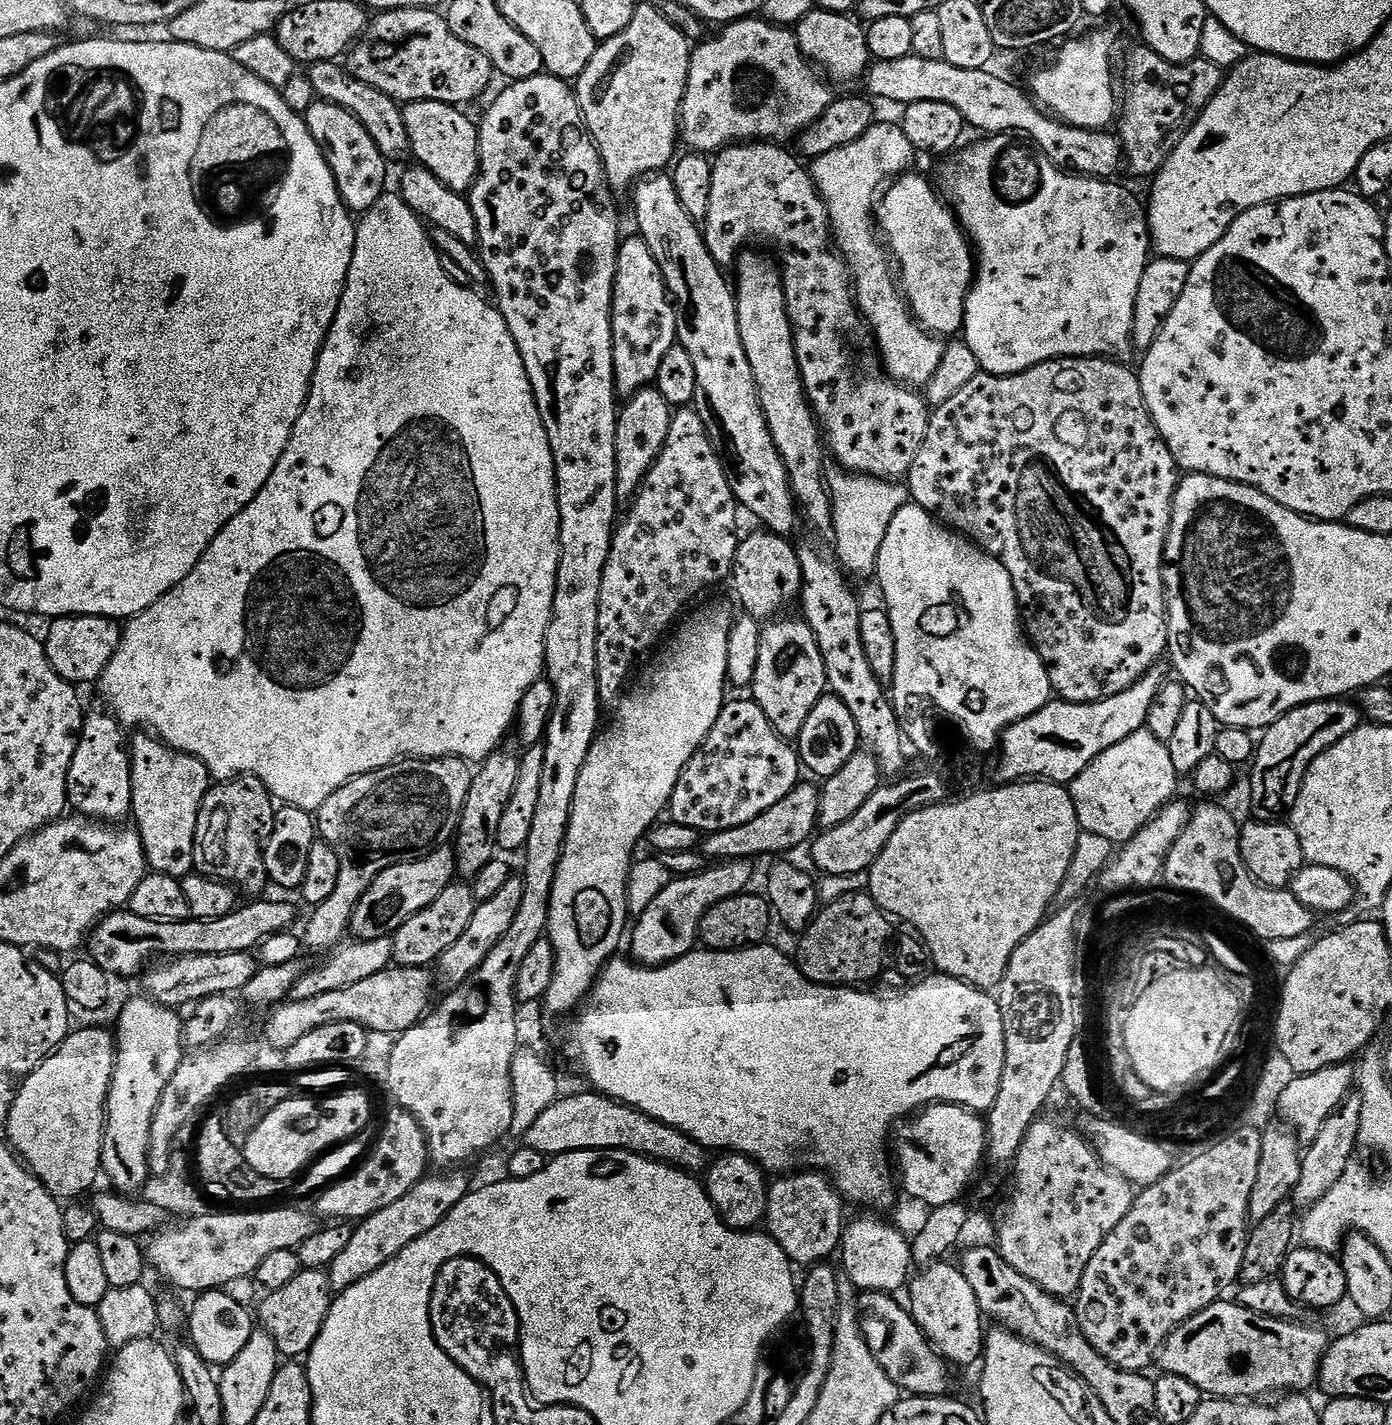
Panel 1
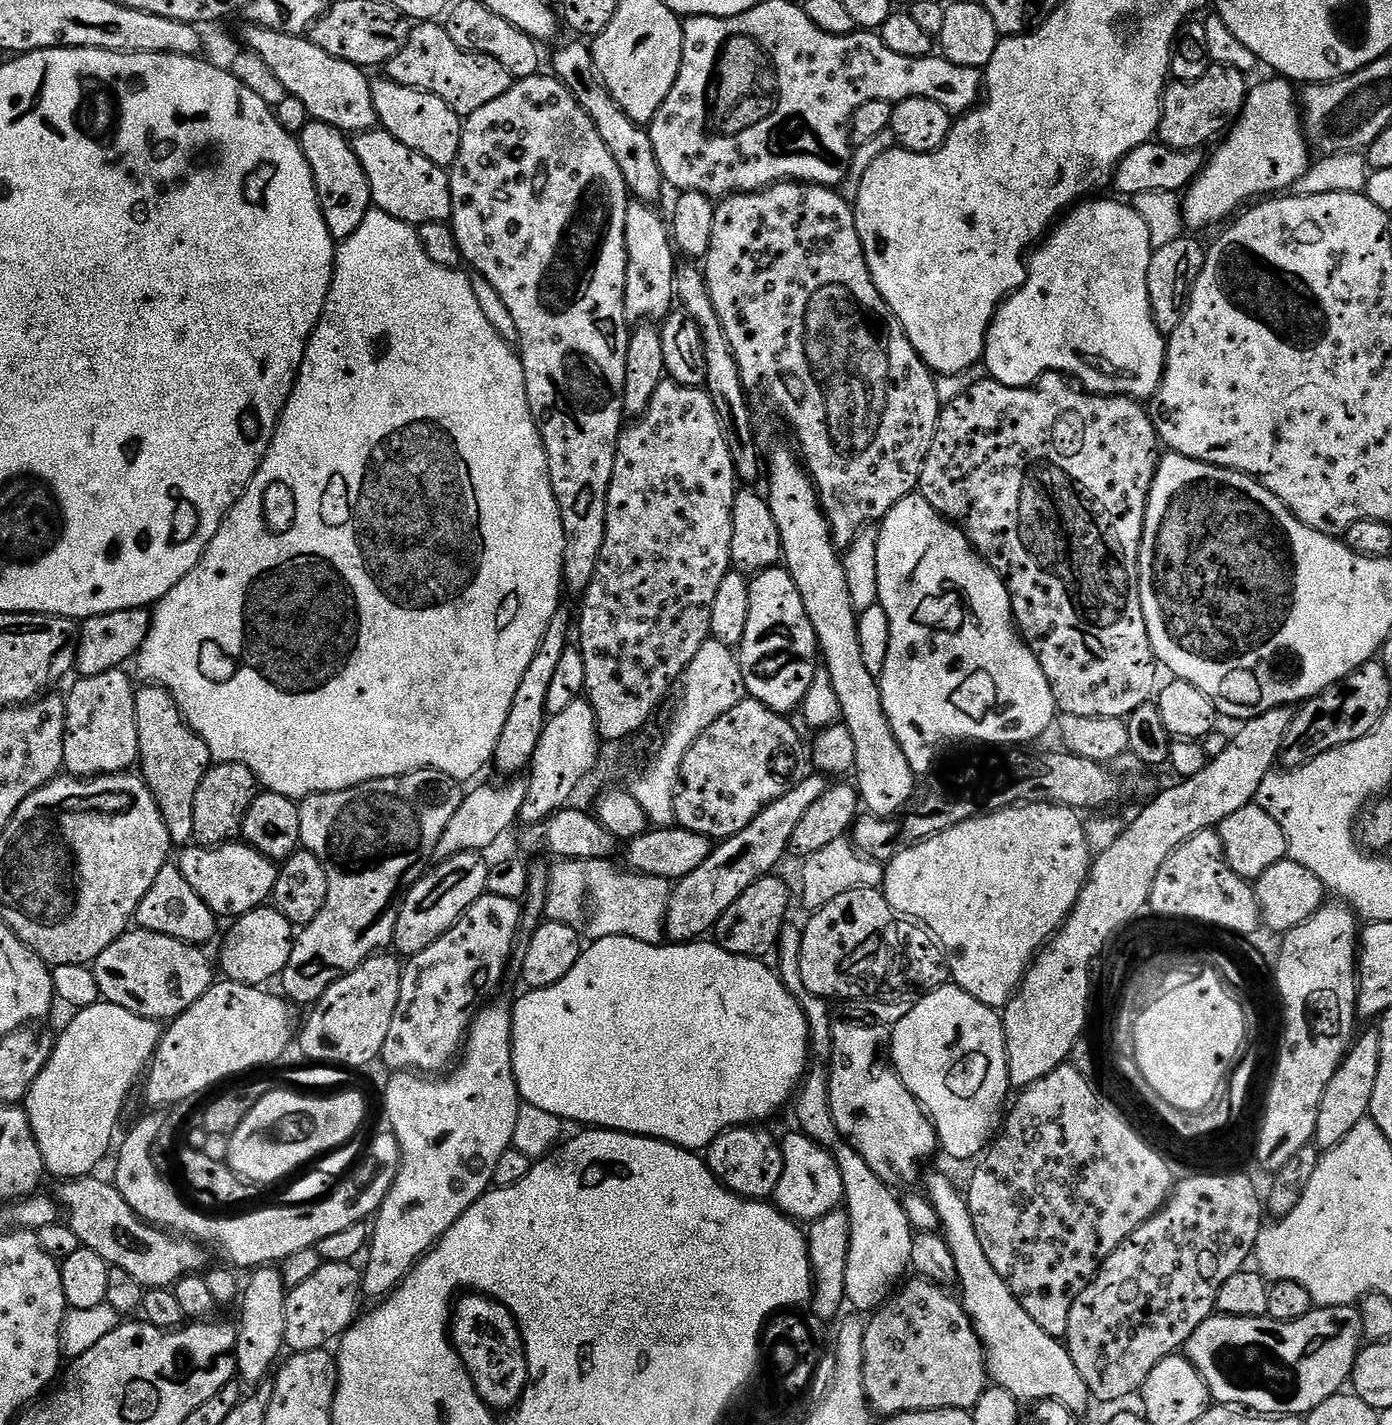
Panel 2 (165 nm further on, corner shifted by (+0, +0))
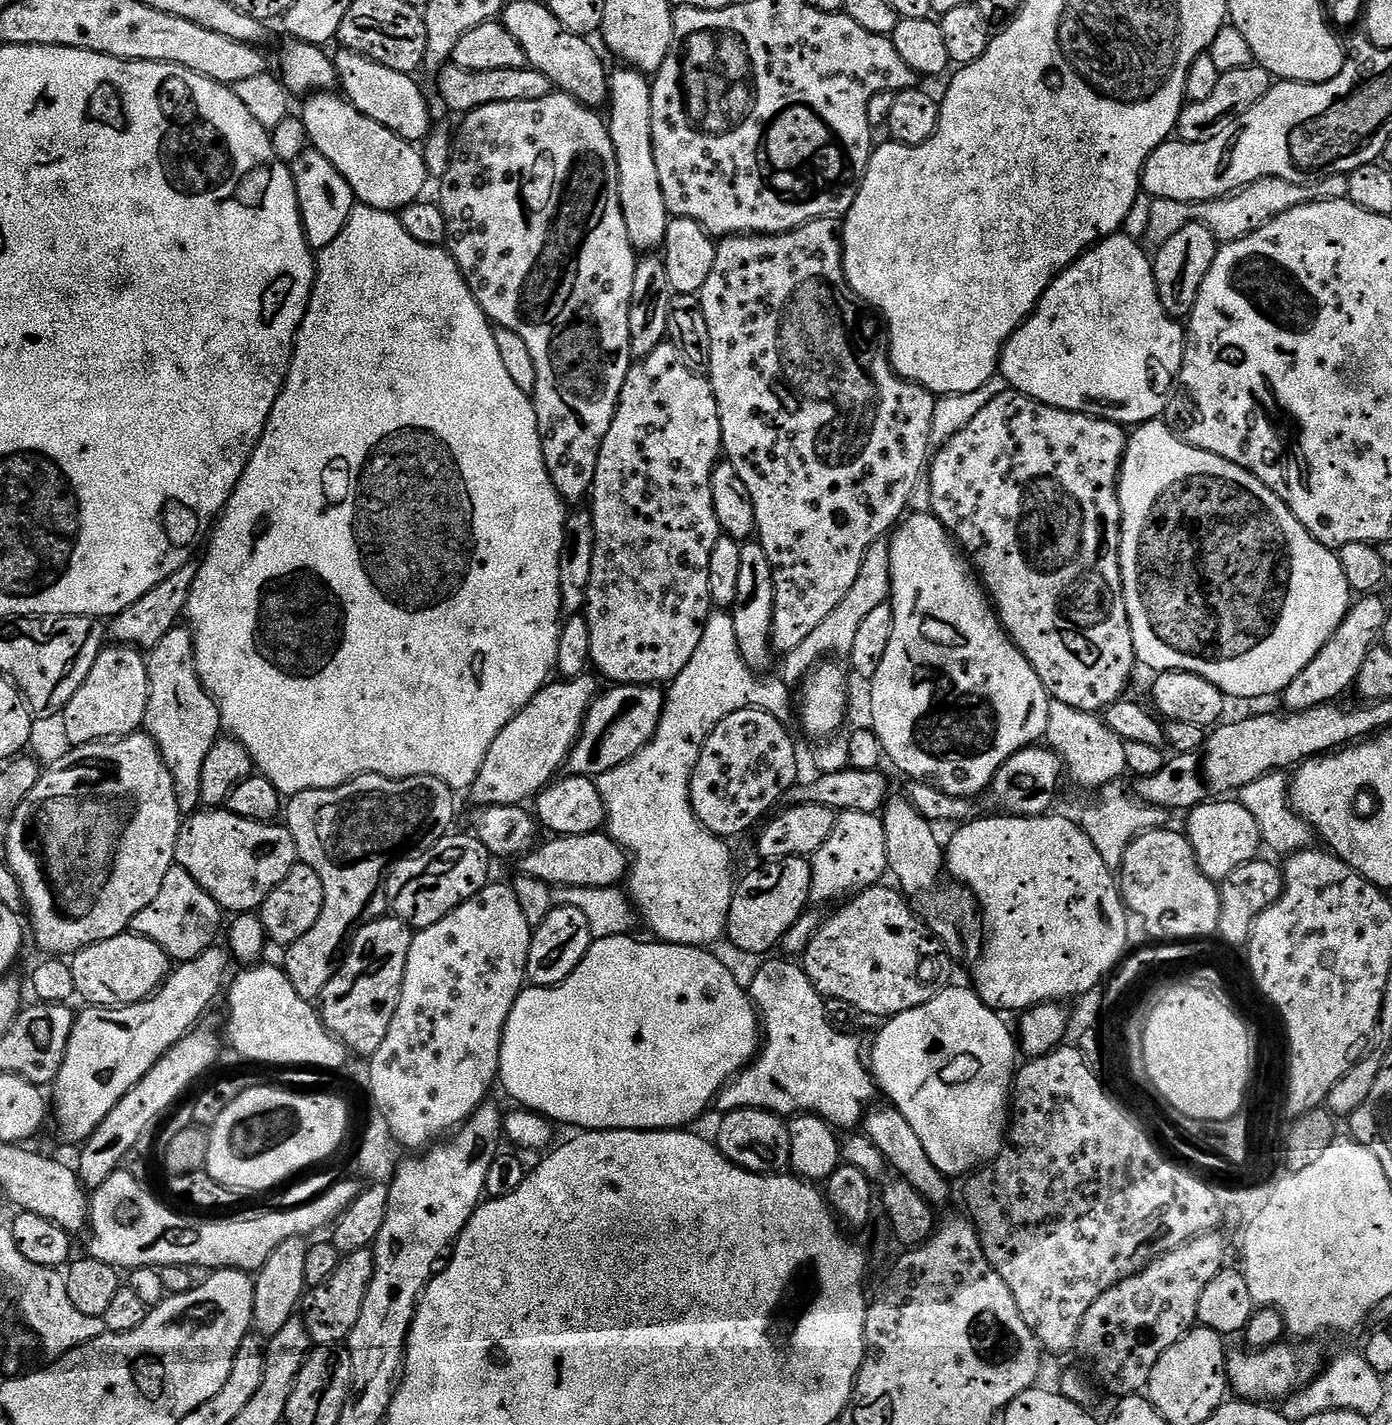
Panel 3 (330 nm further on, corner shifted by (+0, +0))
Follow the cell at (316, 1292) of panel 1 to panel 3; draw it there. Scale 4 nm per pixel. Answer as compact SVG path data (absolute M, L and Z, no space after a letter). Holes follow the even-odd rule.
M367 1248L349 1252L341 1259L338 1270L334 1270L322 1286L307 1289L302 1301L302 1319L313 1345L347 1341L350 1330L354 1330L354 1322L358 1322L358 1314L362 1314L362 1302L366 1302L366 1290L375 1265L372 1252Z

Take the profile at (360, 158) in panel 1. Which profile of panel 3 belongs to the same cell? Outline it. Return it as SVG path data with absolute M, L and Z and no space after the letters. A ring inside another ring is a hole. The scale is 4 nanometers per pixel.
M308 147L291 164L294 186L298 194L300 217L304 223L304 237L314 250L330 246L338 234L342 234L342 226L346 226L346 218L355 210L358 203L350 182L342 174L338 174L338 166L326 158L316 148Z

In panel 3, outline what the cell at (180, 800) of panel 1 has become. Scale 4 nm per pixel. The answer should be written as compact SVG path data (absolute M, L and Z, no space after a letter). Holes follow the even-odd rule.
M177 626L158 642L146 656L148 662L148 705L143 731L154 738L170 774L174 778L174 790L178 798L181 813L191 814L201 807L202 794L202 765L210 755L210 746L222 735L220 711L213 698L200 681L198 666L196 665L196 643L192 637L192 630L187 626Z

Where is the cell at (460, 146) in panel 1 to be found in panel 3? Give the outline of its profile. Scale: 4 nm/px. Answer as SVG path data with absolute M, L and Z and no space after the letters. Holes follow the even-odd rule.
M337 51L334 56L338 88L359 112L366 118L374 118L382 126L398 134L403 140L420 142L434 127L434 119L428 113L428 100L424 92L415 84L413 77L406 72L390 70L357 52Z

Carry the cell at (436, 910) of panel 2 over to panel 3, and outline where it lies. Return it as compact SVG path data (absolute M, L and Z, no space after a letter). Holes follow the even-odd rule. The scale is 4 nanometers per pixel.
M456 835L443 836L437 844L430 846L430 850L397 859L387 873L386 891L391 915L413 930L429 928L434 926L434 922L442 922L442 918L446 918L446 914L450 914L455 908L462 906L462 902L474 898L474 894L478 894L490 883L491 876L488 875L491 874L492 863L494 863L492 853L486 850L486 846L482 846L482 842L476 840L475 835Z

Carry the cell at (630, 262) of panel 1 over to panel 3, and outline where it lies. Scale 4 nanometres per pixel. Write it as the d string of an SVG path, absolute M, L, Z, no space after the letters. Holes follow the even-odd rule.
M620 66L608 77L606 123L618 162L618 198L622 218L626 218L626 234L640 254L652 254L663 245L670 219L662 185L658 182L658 165L654 163L652 145L652 86L645 73L631 66Z

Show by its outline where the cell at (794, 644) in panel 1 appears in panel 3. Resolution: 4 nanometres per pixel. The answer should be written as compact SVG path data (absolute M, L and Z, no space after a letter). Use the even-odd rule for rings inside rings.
M758 542L741 543L742 563L738 574L738 598L732 603L730 615L734 622L734 634L738 634L738 650L752 671L767 673L772 664L772 619L774 618L774 582L770 558Z

